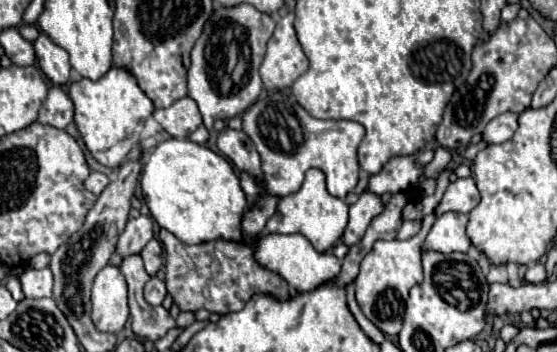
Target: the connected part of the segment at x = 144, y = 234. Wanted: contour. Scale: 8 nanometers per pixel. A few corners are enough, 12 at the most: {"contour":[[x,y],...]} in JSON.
{"contour":[[129,219],[119,237],[121,257],[139,253],[153,239],[153,219]]}

